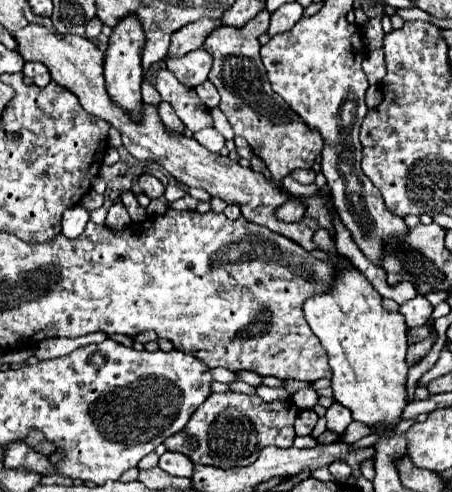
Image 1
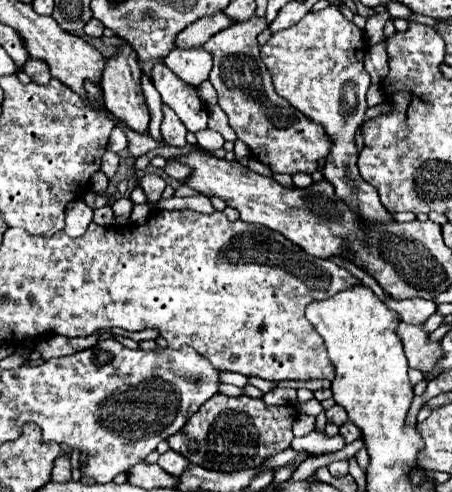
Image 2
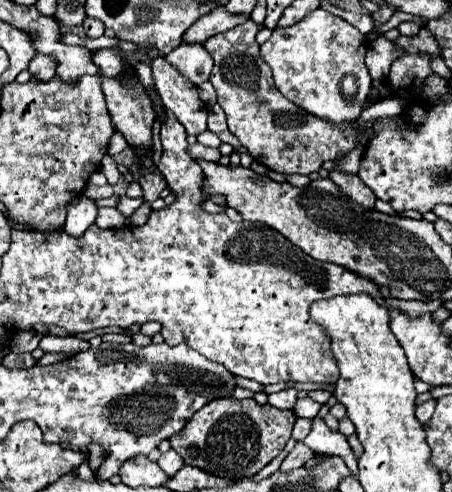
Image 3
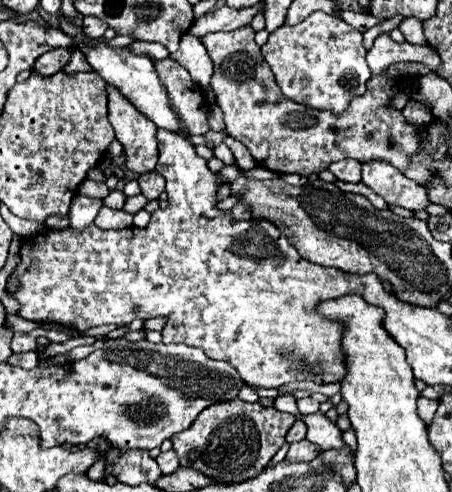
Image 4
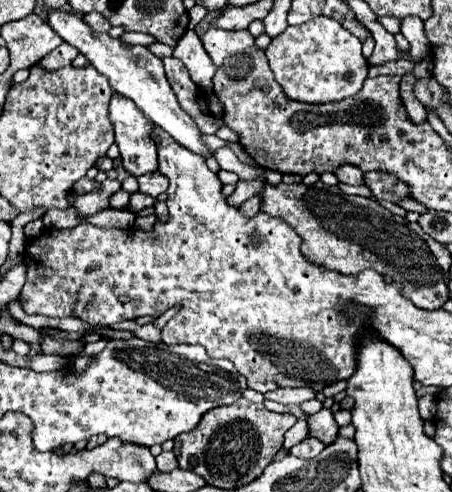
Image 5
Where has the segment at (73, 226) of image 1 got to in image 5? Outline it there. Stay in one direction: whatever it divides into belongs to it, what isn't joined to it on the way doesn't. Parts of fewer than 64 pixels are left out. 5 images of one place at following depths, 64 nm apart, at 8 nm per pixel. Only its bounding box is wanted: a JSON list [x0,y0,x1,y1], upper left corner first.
[74,178,120,218]

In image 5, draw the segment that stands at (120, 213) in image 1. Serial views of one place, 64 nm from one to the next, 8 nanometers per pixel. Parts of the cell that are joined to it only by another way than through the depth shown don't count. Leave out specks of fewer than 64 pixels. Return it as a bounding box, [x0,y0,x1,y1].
[128,192,156,212]

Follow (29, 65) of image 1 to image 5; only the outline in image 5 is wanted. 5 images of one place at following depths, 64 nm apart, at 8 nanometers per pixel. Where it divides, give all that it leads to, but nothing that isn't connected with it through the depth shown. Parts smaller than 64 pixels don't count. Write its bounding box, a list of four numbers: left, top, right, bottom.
[38,44,78,72]

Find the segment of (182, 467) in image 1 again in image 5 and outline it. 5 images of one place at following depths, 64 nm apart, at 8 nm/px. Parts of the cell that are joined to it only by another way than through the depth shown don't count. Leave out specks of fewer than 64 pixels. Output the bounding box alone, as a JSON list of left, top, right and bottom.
[156,452,178,472]

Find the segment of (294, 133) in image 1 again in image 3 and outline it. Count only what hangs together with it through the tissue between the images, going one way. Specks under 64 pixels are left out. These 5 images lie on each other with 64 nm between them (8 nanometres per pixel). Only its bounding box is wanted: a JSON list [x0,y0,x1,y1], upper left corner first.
[204,18,372,174]

